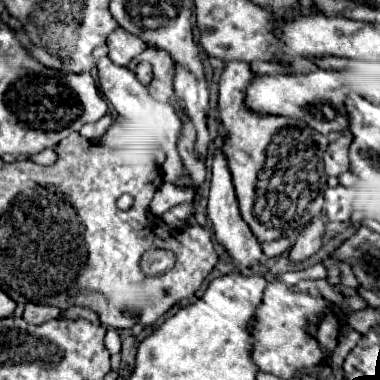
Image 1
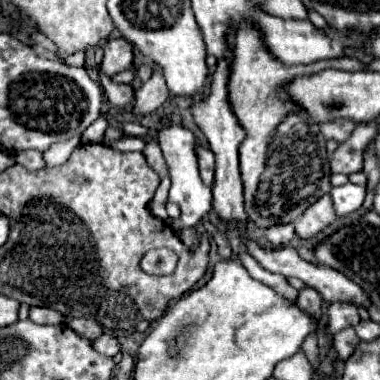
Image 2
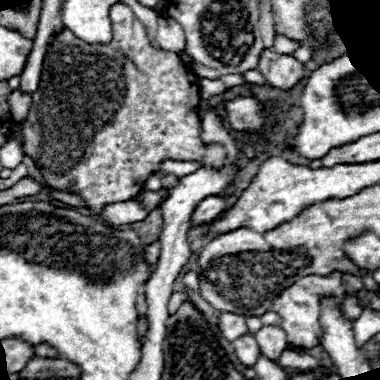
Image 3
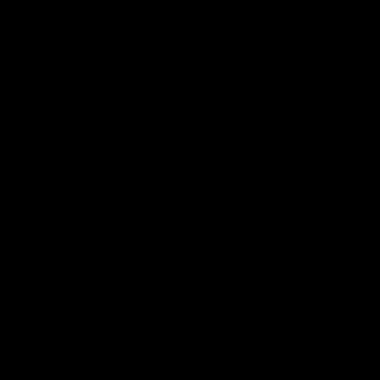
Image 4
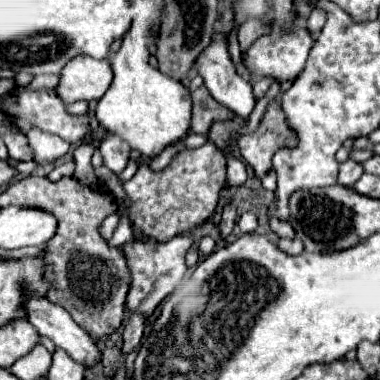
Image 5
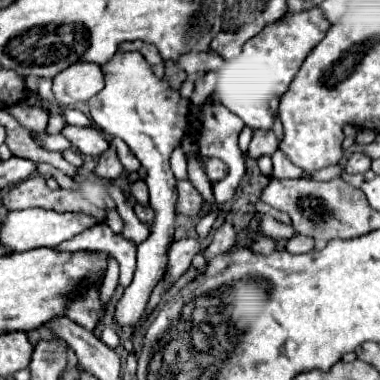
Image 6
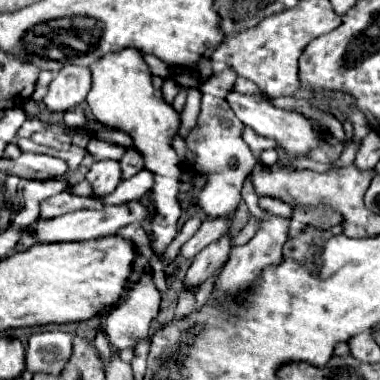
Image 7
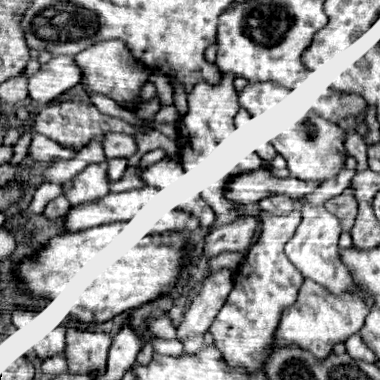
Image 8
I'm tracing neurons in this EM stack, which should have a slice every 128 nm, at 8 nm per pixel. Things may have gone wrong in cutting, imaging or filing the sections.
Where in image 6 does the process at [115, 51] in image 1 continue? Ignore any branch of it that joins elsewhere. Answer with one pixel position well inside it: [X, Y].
[78, 84]

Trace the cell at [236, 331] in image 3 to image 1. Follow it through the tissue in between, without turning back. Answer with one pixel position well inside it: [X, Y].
[308, 243]

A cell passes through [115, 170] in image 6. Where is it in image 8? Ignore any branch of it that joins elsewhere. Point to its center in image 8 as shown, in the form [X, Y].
[93, 184]

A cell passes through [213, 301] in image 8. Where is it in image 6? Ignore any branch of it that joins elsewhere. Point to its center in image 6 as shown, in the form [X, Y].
[224, 238]

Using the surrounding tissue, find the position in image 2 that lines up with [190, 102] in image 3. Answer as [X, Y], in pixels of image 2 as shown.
[107, 161]

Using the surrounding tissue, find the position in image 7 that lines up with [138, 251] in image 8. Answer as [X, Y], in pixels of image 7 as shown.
[133, 244]

